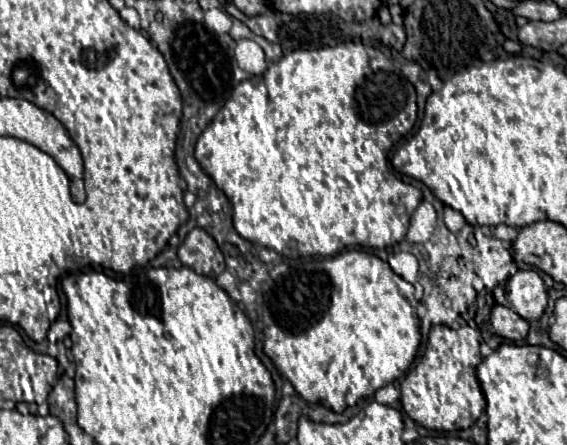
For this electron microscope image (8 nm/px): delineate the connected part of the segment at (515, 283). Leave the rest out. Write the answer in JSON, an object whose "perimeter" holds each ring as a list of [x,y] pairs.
{"perimeter":[[[519,270],[505,284],[505,296],[525,320],[539,320],[547,308],[547,290],[535,270]]]}

